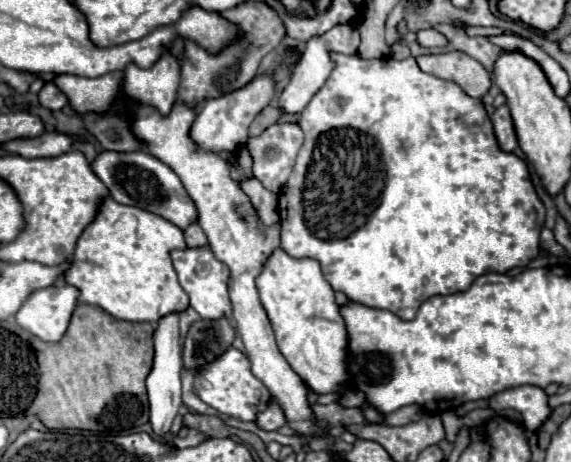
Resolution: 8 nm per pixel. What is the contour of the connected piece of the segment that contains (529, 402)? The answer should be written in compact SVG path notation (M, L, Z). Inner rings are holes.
M517 386L503 390L499 394L493 394L489 398L489 408L495 412L501 410L515 410L523 418L523 426L529 432L537 432L539 426L549 418L549 396L539 386Z

